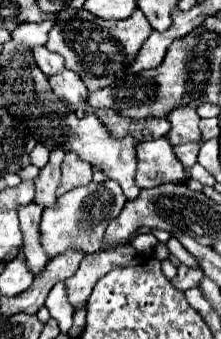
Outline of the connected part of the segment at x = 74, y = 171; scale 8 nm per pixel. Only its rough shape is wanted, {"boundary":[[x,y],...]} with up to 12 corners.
{"boundary":[[67,152],[59,196],[75,186],[87,186],[93,166]]}

